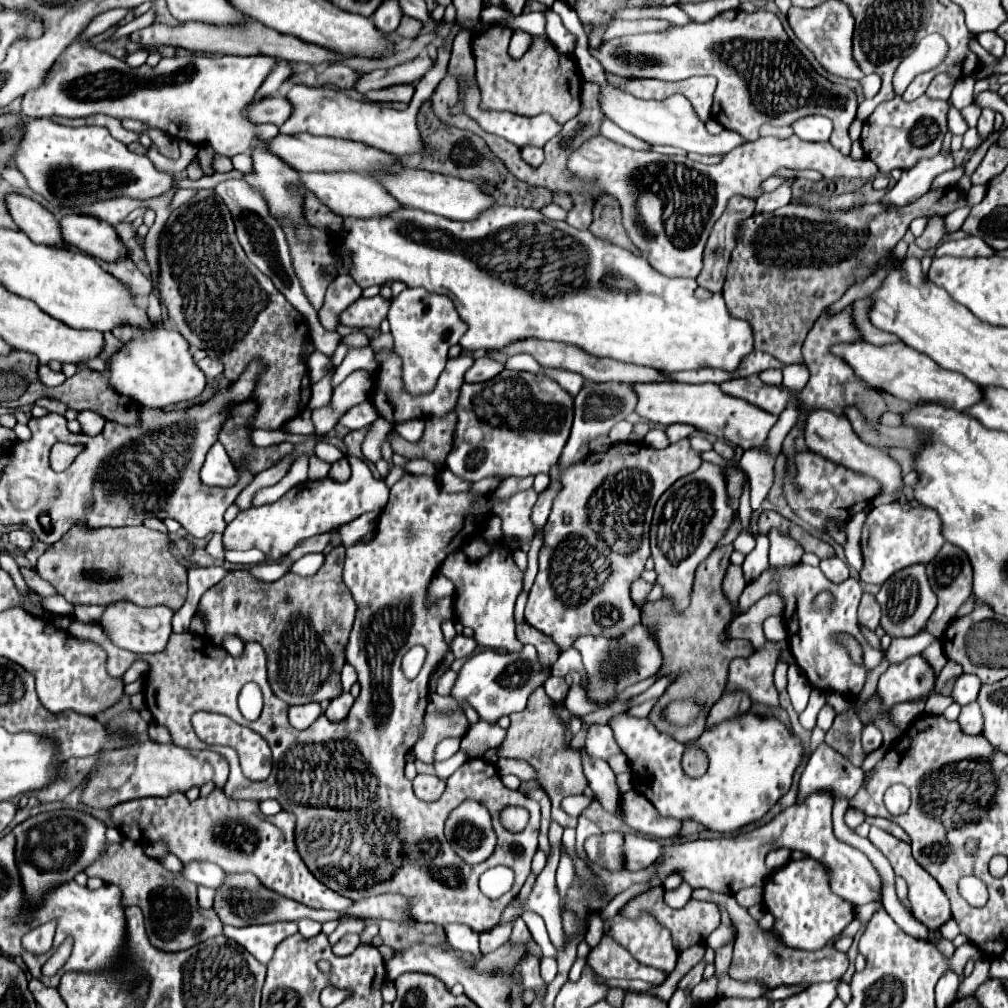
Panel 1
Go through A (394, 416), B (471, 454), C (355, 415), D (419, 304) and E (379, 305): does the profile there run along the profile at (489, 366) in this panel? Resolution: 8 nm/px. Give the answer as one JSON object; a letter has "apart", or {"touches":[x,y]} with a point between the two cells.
{"A":{"touches":[467,370]},"B":{"touches":[484,380]},"C":"apart","D":"apart","E":"apart"}

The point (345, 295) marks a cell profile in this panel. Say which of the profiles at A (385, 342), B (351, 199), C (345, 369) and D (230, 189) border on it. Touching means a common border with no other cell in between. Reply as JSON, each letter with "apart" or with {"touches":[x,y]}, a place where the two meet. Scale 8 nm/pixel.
{"A":"apart","B":"apart","C":"apart","D":{"touches":[322,323]}}

